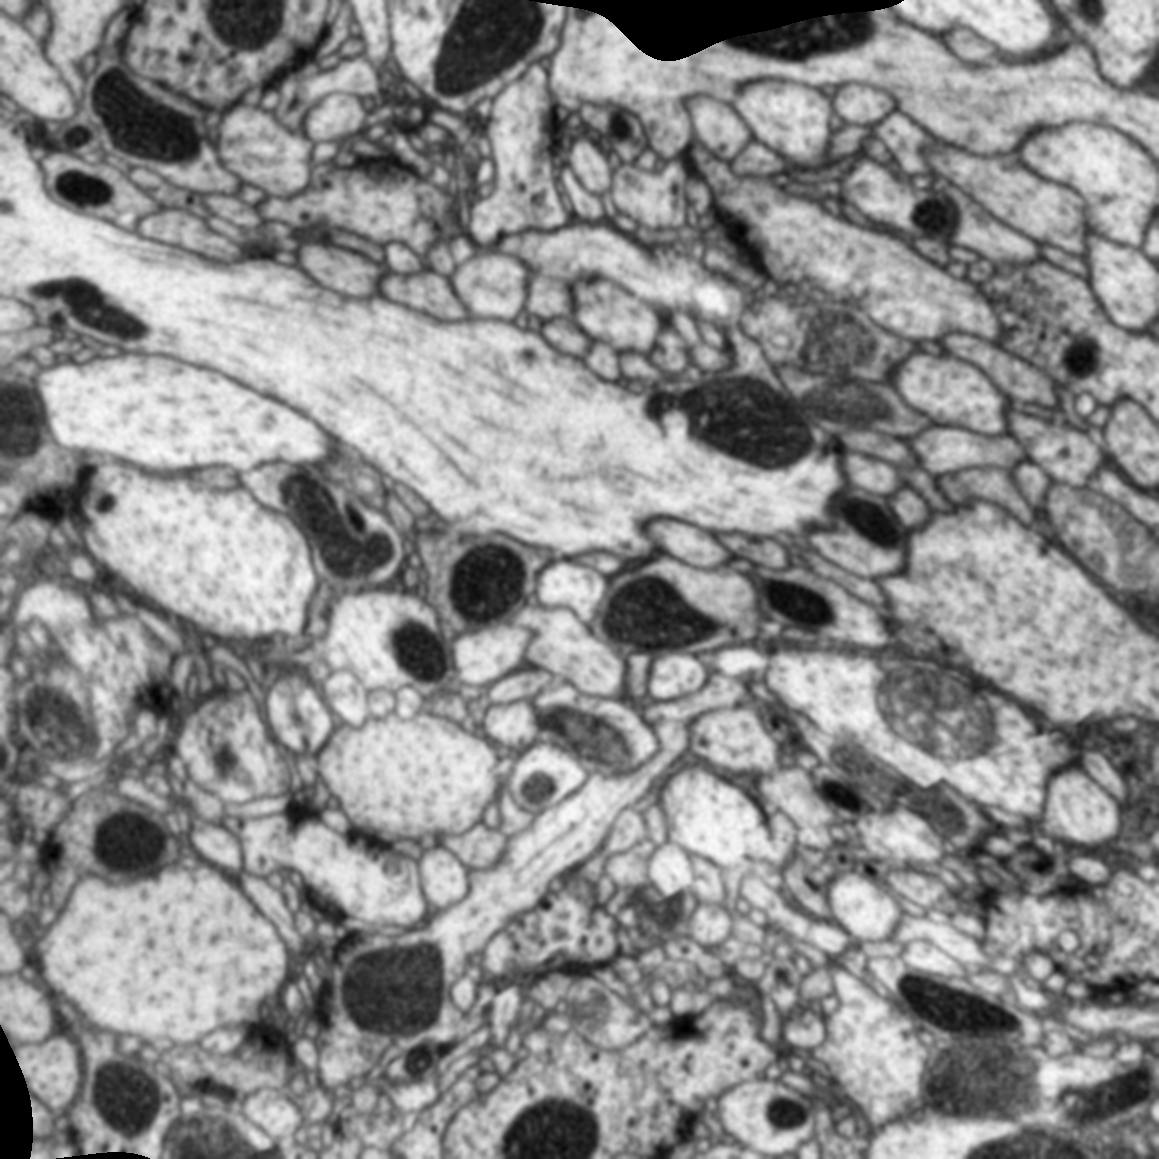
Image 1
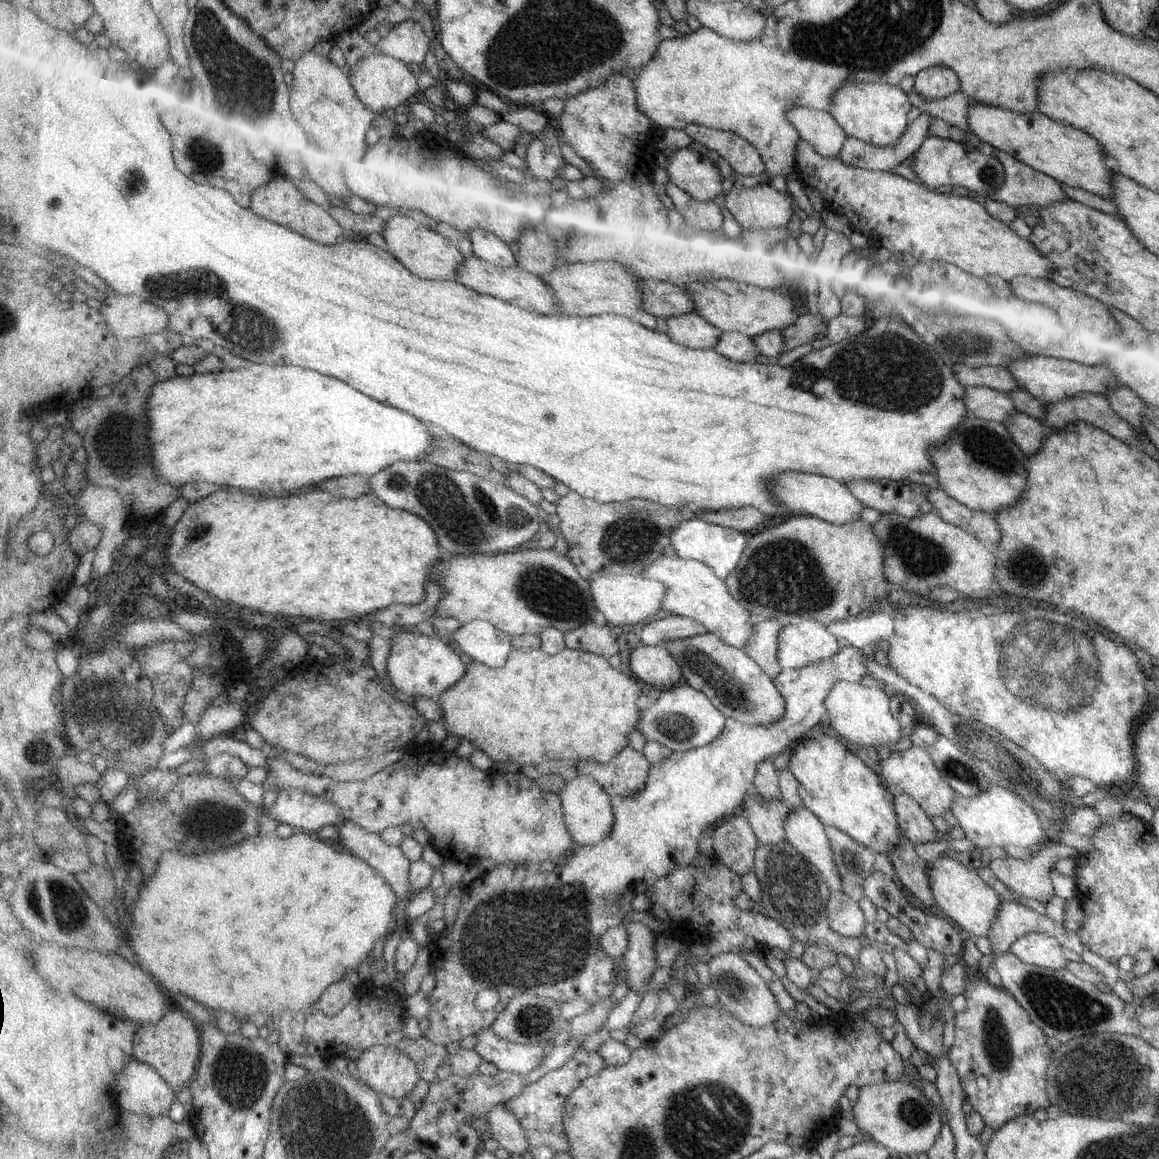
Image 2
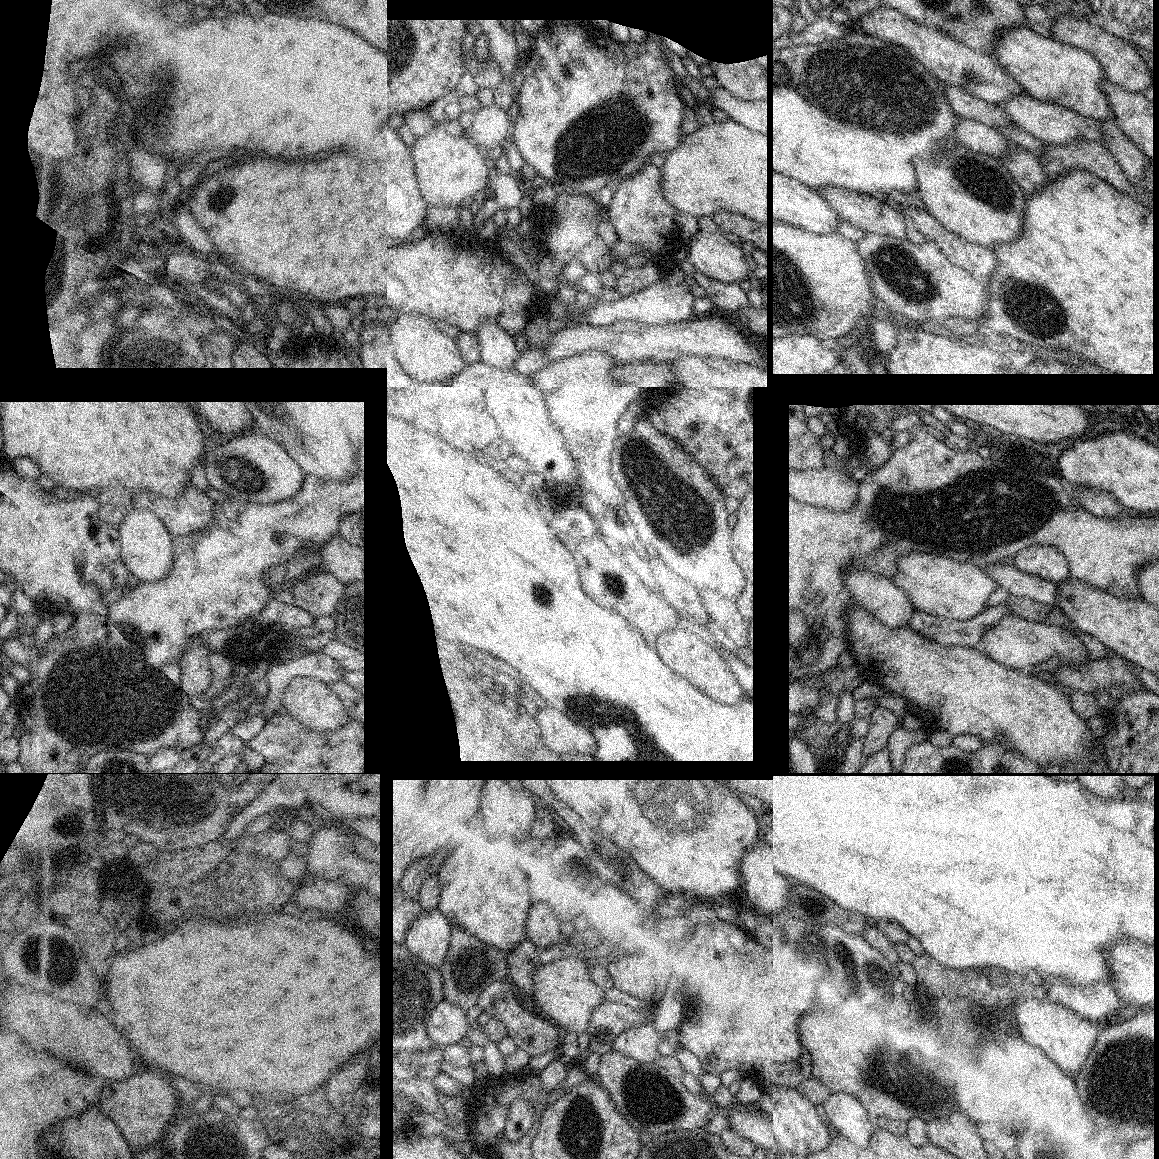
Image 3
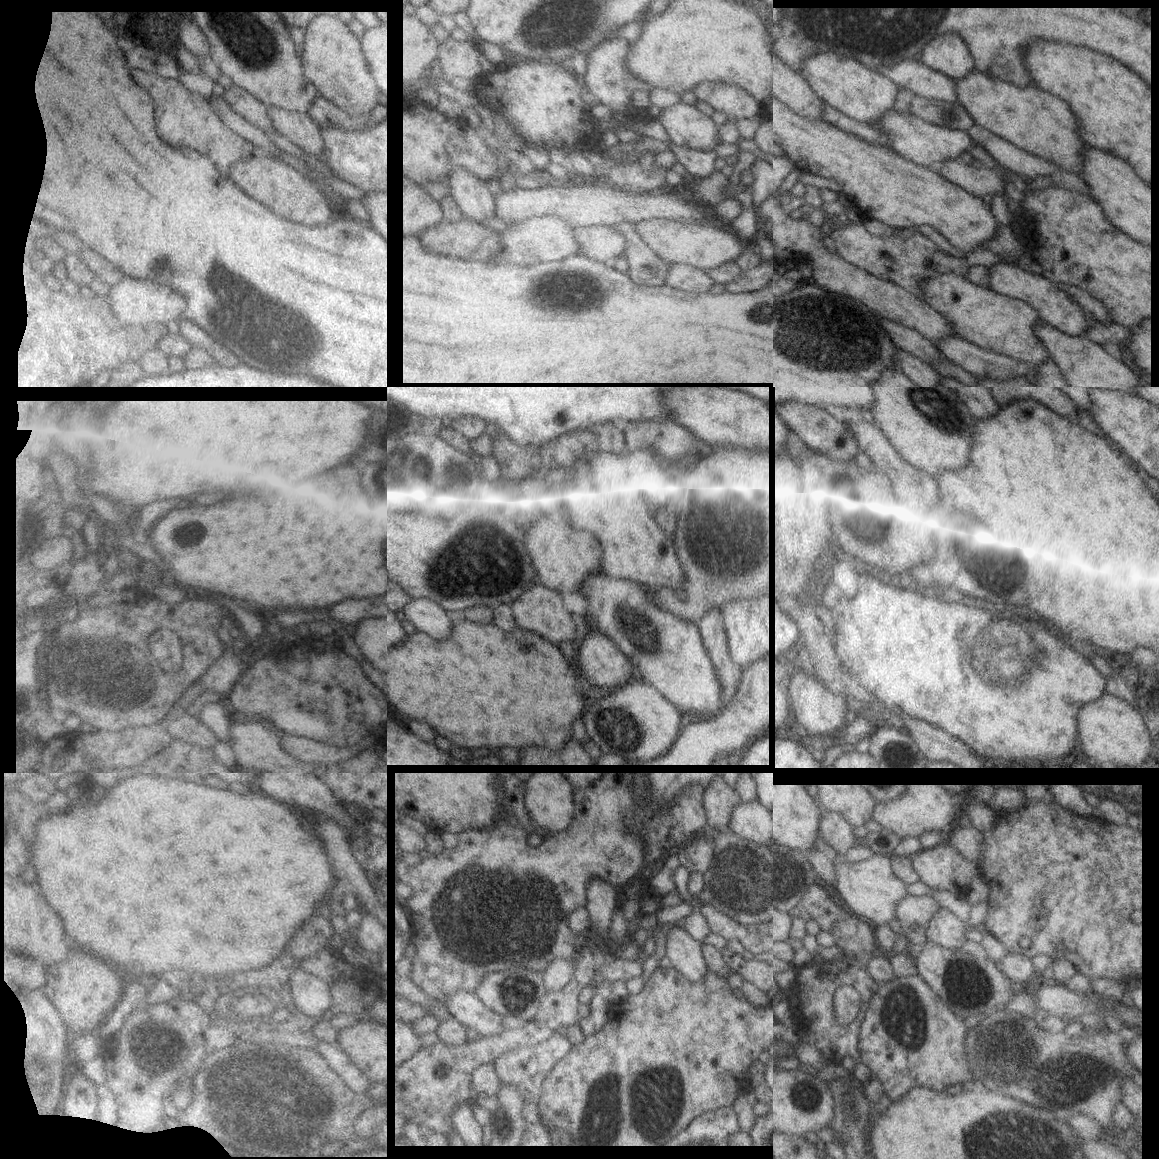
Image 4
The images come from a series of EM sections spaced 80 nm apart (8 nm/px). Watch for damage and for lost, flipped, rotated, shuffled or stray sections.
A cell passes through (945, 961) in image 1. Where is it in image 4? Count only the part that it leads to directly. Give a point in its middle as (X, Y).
(946, 930)

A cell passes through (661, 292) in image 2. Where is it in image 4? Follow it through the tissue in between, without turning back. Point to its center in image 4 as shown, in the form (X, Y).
(603, 244)

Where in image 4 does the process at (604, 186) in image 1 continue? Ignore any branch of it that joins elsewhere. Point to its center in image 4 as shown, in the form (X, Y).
(692, 129)

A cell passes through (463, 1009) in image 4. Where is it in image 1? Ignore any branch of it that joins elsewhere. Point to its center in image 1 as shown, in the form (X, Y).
(411, 1097)

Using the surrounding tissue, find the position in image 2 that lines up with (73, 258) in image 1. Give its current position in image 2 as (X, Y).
(198, 245)

